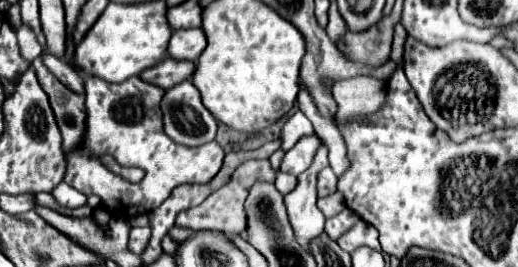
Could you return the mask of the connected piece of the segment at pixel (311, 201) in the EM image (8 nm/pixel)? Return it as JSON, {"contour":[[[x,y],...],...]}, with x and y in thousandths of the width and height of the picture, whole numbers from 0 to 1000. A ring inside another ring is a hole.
{"contour":[[[620,532],[620,547],[608,569],[604,614],[585,652],[577,652],[573,697],[550,734],[558,824],[562,824],[562,846],[569,846],[573,906],[593,936],[597,936],[600,891],[612,891],[627,846],[627,809],[608,764],[612,757],[608,689],[612,689],[612,652],[627,622],[635,622],[631,569],[635,562],[631,562],[627,532]]]}

